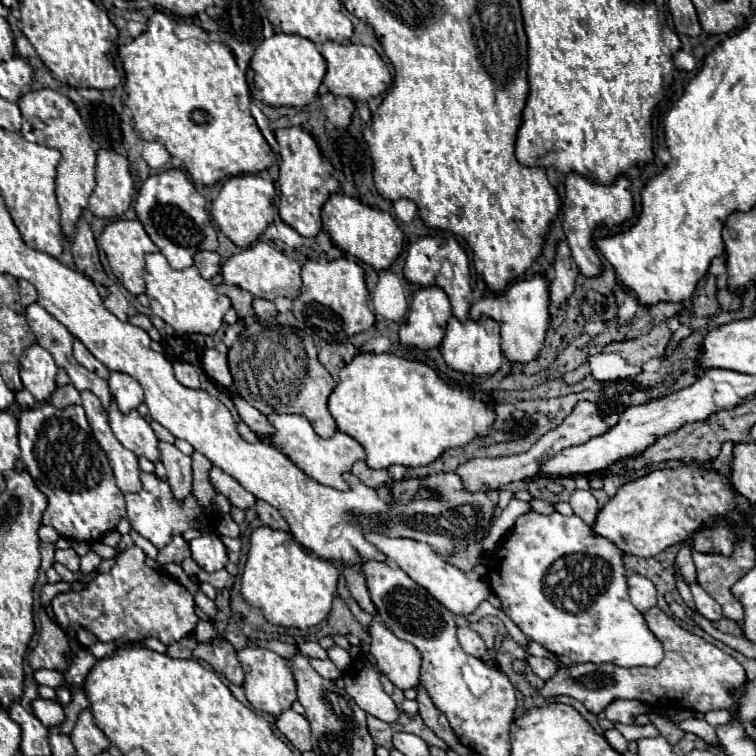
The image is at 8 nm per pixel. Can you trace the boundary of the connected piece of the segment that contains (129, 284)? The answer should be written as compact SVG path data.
M117 219L117 221L111 221L101 237L98 239L98 246L107 255L107 261L109 261L109 267L111 271L115 273L115 277L123 283L123 287L133 293L133 295L139 295L145 291L145 279L143 279L143 273L145 273L145 253L155 253L157 247L155 243L149 239L149 235L145 233L143 225L139 219Z

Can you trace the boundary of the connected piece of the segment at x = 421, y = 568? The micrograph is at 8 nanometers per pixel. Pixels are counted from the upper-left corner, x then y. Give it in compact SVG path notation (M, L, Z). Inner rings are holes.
M377 531L365 533L365 539L369 543L373 543L381 553L385 553L385 557L389 561L399 565L417 585L425 587L433 597L437 597L437 601L441 601L451 613L471 615L479 607L479 603L489 599L489 595L491 595L487 583L483 583L477 577L469 579L463 571L459 571L457 567L447 563L441 555L437 555L427 543L419 543L419 541L407 539L407 537L387 537L387 535L377 533Z

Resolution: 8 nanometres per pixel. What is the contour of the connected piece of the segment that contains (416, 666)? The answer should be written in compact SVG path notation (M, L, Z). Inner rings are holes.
M371 623L371 655L379 671L383 671L395 687L401 691L415 689L419 685L421 655L417 649L401 639L397 639L383 623Z

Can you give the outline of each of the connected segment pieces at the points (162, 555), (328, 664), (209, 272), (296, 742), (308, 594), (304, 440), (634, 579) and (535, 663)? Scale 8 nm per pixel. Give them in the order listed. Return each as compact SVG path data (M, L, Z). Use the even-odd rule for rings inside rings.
M177 535L177 537L173 537L171 545L167 545L165 549L159 551L159 555L157 555L157 563L159 563L159 567L165 567L165 565L169 565L169 563L177 563L177 565L181 565L181 561L187 559L187 557L191 557L189 545L185 543L185 539L183 539L181 535Z
M313 659L311 663L313 663L313 669L315 669L321 677L331 677L331 679L335 679L335 677L341 675L341 671L333 665L331 659Z
M199 251L195 255L195 265L205 279L211 279L221 271L221 255L215 251Z
M287 709L287 711L283 711L277 717L277 729L299 751L309 751L311 749L311 729L309 729L309 721L303 715L295 713L293 709Z
M261 525L251 535L249 559L241 577L243 597L247 603L261 607L269 623L283 627L307 629L321 623L337 595L339 567L331 561L307 553L287 531Z
M271 413L269 421L275 427L275 435L269 439L269 445L273 445L275 449L283 451L301 471L305 471L311 479L315 479L321 485L339 489L339 491L347 491L349 485L343 479L343 473L351 473L351 467L355 461L365 459L365 449L359 441L355 441L353 437L337 431L333 437L329 439L321 439L317 437L317 433L313 431L311 423L305 421L305 417L301 415L277 415Z
M629 575L627 577L627 587L629 587L629 597L631 597L631 603L635 605L637 611L647 611L651 609L655 603L657 603L657 593L655 593L655 587L653 583L643 577L643 575Z
M527 655L527 663L529 663L531 671L537 677L541 677L543 681L551 679L557 673L557 669L559 669L557 663L553 659L549 659L549 657L533 657L533 655Z

